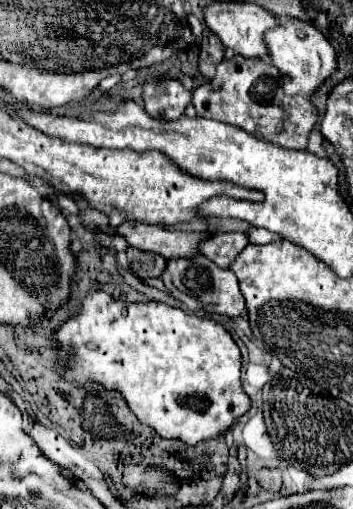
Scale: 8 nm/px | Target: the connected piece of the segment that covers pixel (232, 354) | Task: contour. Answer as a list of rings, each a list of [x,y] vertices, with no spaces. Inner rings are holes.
[[[91,291],[81,311],[63,321],[53,335],[57,349],[55,369],[67,383],[85,387],[97,383],[107,391],[117,391],[139,423],[153,429],[163,439],[175,439],[187,447],[217,439],[251,409],[251,399],[241,387],[241,351],[229,331],[213,319],[189,315],[161,301],[127,303],[113,299],[105,291]]]

